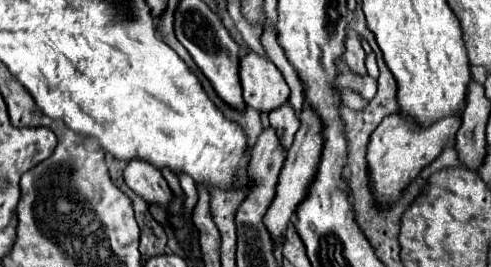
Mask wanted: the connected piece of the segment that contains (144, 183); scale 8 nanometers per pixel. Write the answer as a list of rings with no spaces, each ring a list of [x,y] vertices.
[[[131,159],[123,171],[123,179],[127,187],[131,187],[137,195],[145,197],[147,203],[157,203],[161,207],[169,205],[173,199],[173,191],[169,189],[167,181],[163,179],[161,171],[147,161]]]

